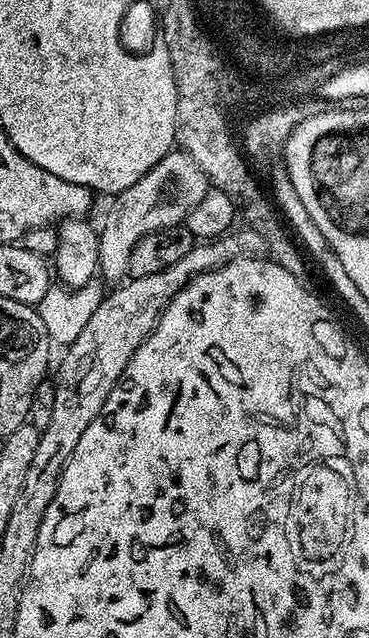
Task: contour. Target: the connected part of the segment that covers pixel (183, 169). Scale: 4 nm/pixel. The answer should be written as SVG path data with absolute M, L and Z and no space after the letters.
M172 149L137 184L114 195L111 211L103 218L99 232L99 274L108 283L119 284L128 277L127 269L133 248L146 234L182 226L187 213L207 195L209 183L205 172L183 149Z

